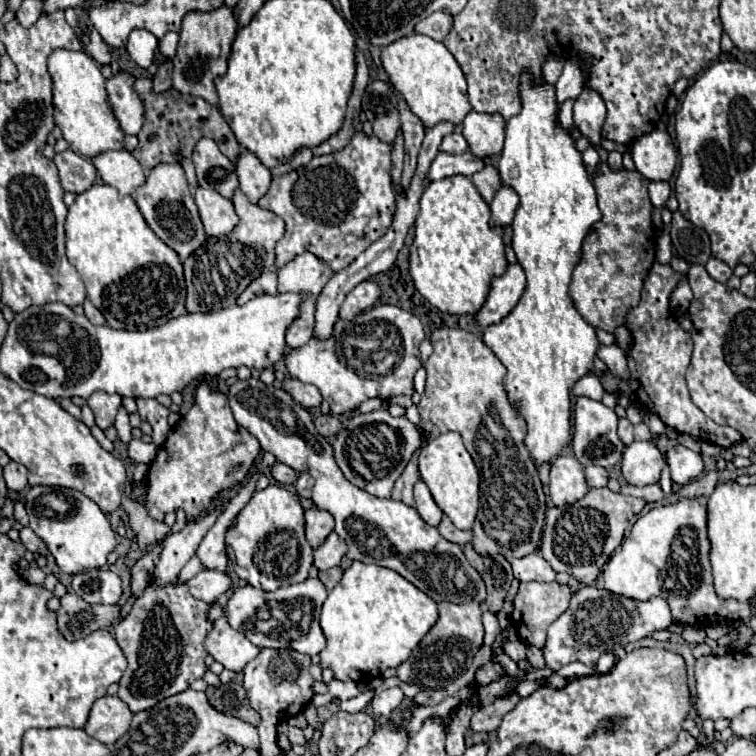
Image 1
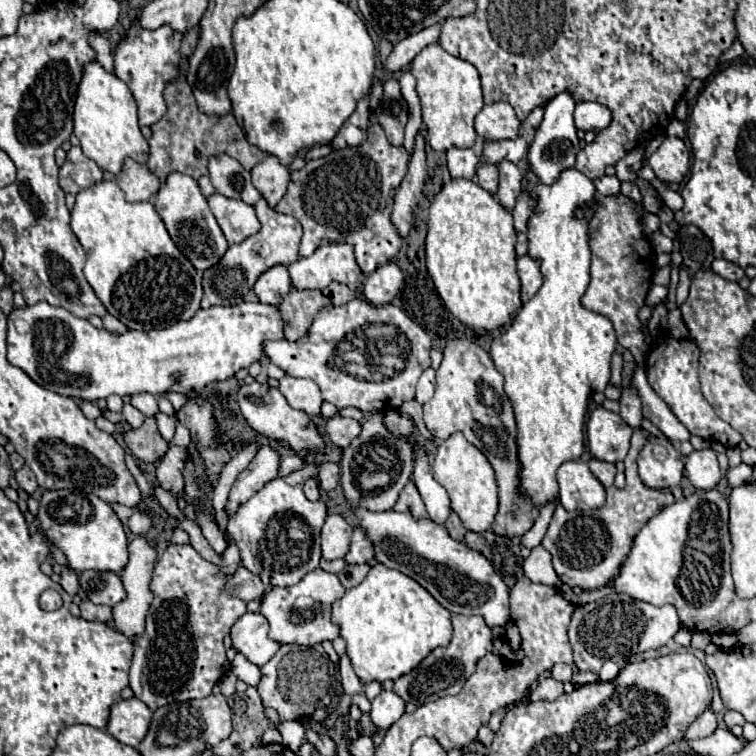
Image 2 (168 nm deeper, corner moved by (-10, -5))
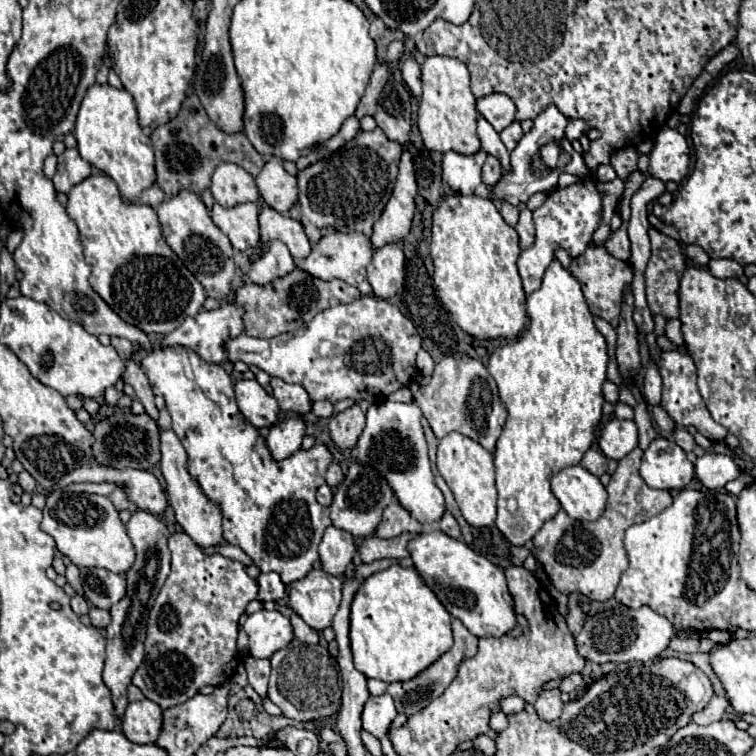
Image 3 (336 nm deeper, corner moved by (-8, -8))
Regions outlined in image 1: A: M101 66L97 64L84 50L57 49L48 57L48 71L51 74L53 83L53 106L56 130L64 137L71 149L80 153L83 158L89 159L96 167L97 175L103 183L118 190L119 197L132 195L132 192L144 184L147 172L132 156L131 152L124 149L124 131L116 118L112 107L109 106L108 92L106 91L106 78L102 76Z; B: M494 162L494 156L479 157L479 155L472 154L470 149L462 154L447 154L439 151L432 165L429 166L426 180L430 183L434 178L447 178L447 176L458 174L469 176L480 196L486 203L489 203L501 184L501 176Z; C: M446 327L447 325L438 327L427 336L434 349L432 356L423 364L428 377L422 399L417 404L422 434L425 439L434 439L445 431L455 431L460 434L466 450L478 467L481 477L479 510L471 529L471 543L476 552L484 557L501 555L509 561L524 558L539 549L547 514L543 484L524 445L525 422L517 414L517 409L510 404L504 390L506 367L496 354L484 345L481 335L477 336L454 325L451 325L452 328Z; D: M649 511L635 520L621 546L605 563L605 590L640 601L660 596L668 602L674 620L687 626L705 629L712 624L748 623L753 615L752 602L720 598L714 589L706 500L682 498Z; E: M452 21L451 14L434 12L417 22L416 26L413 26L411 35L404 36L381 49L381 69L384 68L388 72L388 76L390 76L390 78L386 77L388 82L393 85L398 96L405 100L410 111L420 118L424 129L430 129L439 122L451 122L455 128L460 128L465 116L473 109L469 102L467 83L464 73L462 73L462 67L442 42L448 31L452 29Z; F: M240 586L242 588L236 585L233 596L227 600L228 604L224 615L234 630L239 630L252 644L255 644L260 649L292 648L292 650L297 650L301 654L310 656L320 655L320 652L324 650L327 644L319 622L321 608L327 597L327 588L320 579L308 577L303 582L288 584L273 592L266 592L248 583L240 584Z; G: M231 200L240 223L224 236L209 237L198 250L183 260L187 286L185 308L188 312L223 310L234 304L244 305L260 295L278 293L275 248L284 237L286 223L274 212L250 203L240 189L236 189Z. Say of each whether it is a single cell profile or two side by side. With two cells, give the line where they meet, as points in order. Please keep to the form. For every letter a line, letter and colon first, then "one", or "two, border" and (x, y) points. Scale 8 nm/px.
A: two, border (124, 149), (110, 149), (89, 159)
B: two, border (493, 163), (488, 163), (471, 177)
C: one
D: one
E: two, border (413, 33), (422, 33), (441, 42)
F: one
G: two, border (274, 271), (265, 270), (256, 277), (237, 296), (237, 303)

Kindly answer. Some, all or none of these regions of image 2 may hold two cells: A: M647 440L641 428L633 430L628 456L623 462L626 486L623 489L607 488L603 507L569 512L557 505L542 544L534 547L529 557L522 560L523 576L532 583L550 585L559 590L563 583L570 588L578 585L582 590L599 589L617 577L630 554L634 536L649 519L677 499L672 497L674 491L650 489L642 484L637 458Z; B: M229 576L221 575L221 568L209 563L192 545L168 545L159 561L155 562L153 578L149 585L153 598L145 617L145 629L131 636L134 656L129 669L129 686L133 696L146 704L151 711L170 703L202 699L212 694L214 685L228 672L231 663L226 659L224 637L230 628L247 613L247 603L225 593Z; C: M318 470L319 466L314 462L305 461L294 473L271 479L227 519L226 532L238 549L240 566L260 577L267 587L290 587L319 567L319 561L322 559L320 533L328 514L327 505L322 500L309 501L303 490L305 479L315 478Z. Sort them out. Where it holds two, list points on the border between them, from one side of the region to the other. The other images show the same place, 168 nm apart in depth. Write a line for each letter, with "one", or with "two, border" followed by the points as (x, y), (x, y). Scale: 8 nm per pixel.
A: two, border (542, 544), (551, 556), (553, 570), (563, 582)
B: one
C: one

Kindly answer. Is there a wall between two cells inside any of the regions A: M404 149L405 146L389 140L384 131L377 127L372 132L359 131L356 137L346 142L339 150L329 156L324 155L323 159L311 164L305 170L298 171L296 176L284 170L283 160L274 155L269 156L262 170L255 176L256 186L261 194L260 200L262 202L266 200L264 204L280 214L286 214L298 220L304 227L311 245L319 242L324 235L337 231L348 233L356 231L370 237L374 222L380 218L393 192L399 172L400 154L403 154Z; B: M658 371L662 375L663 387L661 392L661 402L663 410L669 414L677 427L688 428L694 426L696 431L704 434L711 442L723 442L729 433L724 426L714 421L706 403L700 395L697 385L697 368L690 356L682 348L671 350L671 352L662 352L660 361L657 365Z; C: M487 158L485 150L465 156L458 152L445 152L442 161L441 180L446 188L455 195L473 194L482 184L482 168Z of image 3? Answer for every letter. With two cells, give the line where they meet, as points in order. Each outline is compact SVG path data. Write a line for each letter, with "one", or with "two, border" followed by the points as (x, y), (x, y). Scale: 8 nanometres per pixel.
A: two, border (297, 175), (297, 200), (288, 210), (289, 214)
B: one
C: one

